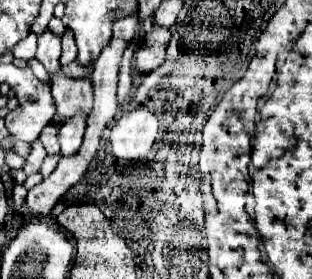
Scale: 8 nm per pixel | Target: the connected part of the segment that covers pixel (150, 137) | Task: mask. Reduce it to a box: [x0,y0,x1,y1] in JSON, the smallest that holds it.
[109,108,158,160]

